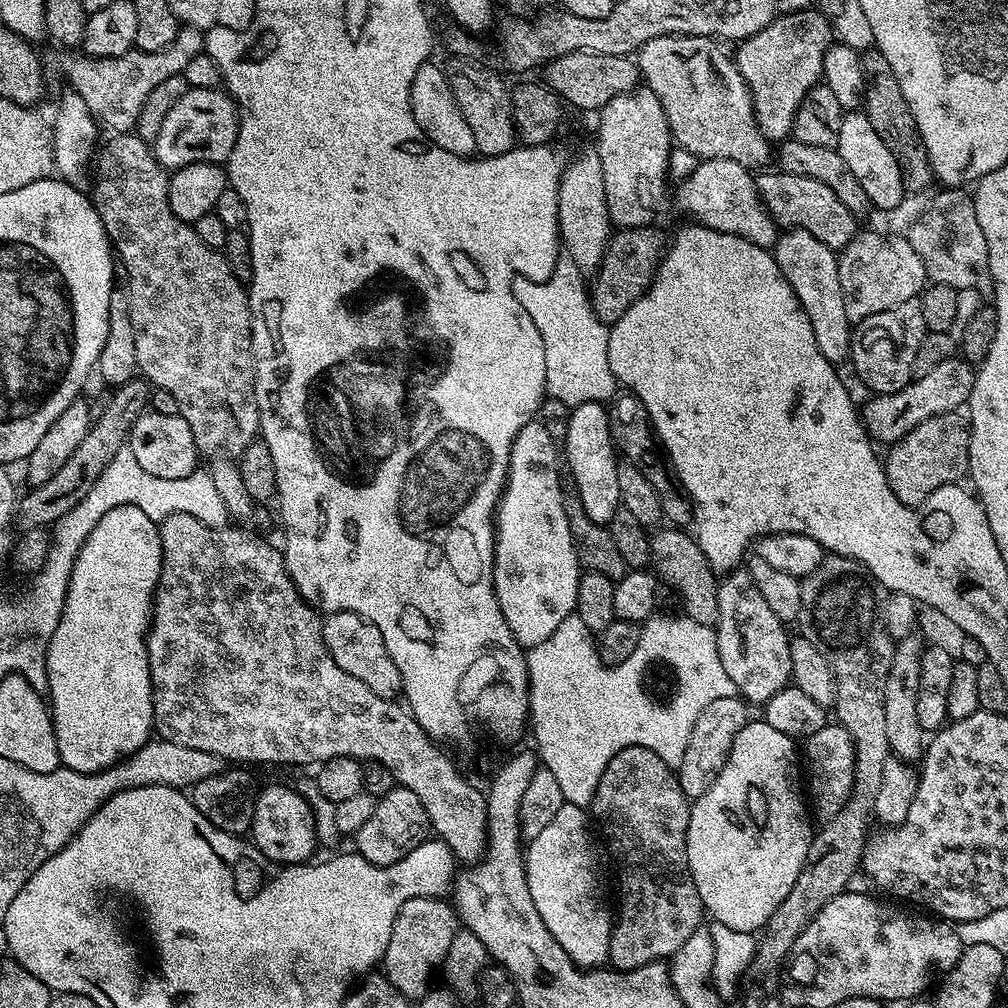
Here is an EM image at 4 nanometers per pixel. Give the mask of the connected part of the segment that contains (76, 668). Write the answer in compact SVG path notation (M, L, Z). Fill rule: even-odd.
M114 506L114 510L106 510L76 556L60 621L48 640L44 667L48 675L46 696L52 713L54 752L60 755L59 763L65 768L101 772L135 754L153 735L148 625L152 622L152 602L161 570L160 525L146 518L138 506Z

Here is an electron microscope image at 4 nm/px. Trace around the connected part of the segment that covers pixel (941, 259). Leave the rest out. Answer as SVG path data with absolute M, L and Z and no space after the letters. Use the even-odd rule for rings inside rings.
M952 186L939 197L933 199L931 206L914 222L914 226L906 233L908 245L922 258L928 271L928 280L934 284L950 286L957 290L973 287L988 267L988 251L986 250L986 234L982 234L982 226L978 226L976 201L967 191Z

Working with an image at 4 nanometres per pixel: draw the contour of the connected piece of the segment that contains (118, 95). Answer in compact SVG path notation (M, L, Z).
M181 27L168 48L157 52L142 52L133 50L121 56L95 58L87 54L79 54L68 65L64 72L72 83L75 95L93 119L104 124L116 134L128 134L135 129L138 114L142 114L142 106L146 98L150 98L154 86L166 82L166 78L181 75L195 55L205 51L205 33L199 28Z

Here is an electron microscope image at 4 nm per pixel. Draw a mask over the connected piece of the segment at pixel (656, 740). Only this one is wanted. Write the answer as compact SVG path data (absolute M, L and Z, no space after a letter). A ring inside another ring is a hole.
M575 614L567 616L546 642L527 649L528 710L530 732L532 728L536 735L534 748L539 763L554 774L569 804L587 809L610 758L614 758L618 750L630 746L654 750L666 766L679 769L682 754L686 754L686 742L690 742L690 730L694 730L694 722L698 722L698 714L702 714L714 698L737 695L730 674L726 674L722 666L722 658L718 658L715 631L683 614L660 615L653 614L643 621L640 641L626 666L607 667L603 663L597 641L590 635L586 622Z

